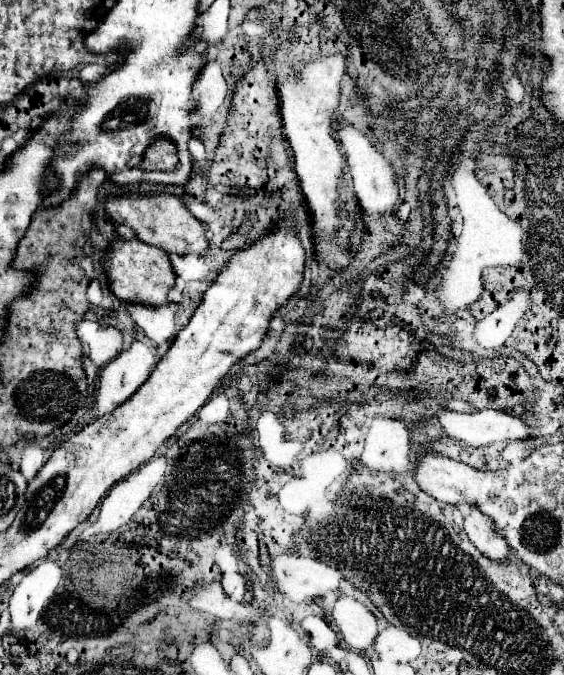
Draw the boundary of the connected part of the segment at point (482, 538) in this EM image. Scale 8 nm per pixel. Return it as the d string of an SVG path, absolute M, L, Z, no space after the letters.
M468 506L468 512L464 514L464 532L468 534L470 542L490 560L506 562L508 558L508 544L506 540L496 532L496 526L492 518L480 512L478 506Z

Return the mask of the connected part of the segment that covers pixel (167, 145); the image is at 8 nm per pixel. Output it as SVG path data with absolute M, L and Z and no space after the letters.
M160 138L146 150L146 170L174 170L176 166L176 146L170 140Z

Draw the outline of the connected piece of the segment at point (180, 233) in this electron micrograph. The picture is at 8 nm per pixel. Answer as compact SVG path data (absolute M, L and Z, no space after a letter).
M122 194L106 196L106 214L120 224L126 224L134 234L168 254L204 254L208 250L208 240L204 236L204 226L186 210L180 198L170 194Z

